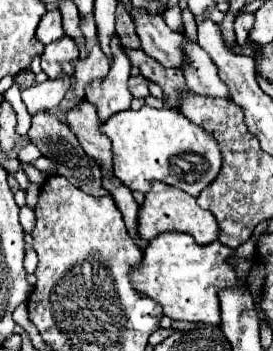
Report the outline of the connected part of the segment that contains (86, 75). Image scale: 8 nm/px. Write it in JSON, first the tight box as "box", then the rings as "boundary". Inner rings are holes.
{"box":[73,16,109,100],"boundary":[[[89,16],[89,20],[81,20],[81,30],[85,34],[87,40],[87,48],[89,48],[89,56],[85,60],[75,60],[75,84],[73,84],[73,94],[83,100],[85,96],[85,88],[95,82],[95,80],[103,80],[109,72],[109,64],[105,54],[99,48],[99,40],[97,40],[97,30],[93,24],[93,16]]]}

